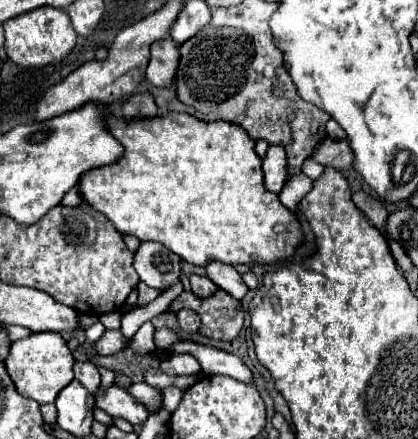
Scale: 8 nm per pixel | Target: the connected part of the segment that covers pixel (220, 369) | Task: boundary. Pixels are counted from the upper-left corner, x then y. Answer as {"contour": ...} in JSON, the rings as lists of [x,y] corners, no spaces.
{"contour":[[[191,341],[175,343],[175,345],[171,345],[171,349],[173,351],[187,351],[191,355],[195,355],[199,359],[205,375],[227,375],[227,377],[233,377],[233,379],[247,383],[247,385],[253,383],[251,369],[237,355],[231,355],[231,353],[215,349],[215,347],[191,343]]]}

